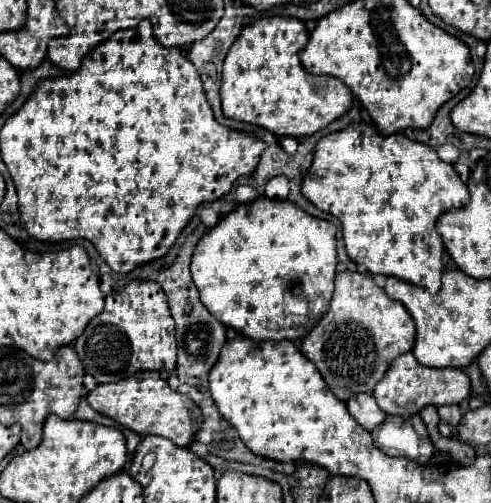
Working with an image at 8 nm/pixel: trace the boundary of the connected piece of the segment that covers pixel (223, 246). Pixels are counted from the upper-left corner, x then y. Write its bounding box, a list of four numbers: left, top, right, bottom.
[190,195,338,341]

